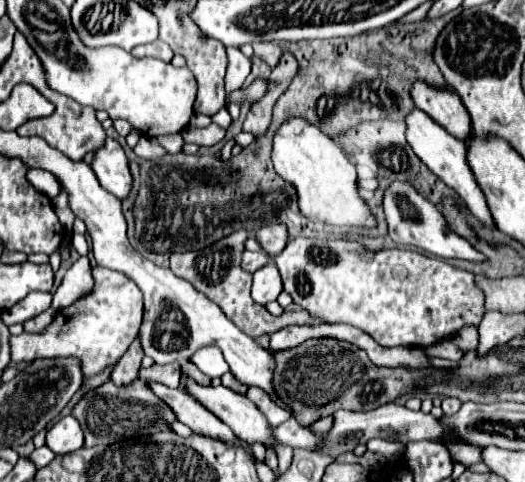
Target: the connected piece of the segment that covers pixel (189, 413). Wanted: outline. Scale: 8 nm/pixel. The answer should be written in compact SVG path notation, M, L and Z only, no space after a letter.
M149 381L147 385L175 413L177 421L185 423L191 431L207 435L207 437L219 437L223 441L233 441L235 445L243 445L245 449L249 449L247 443L237 441L235 435L231 433L231 429L223 421L219 421L211 411L207 411L199 401L195 401L195 397L191 397L179 389L169 389L161 383Z

